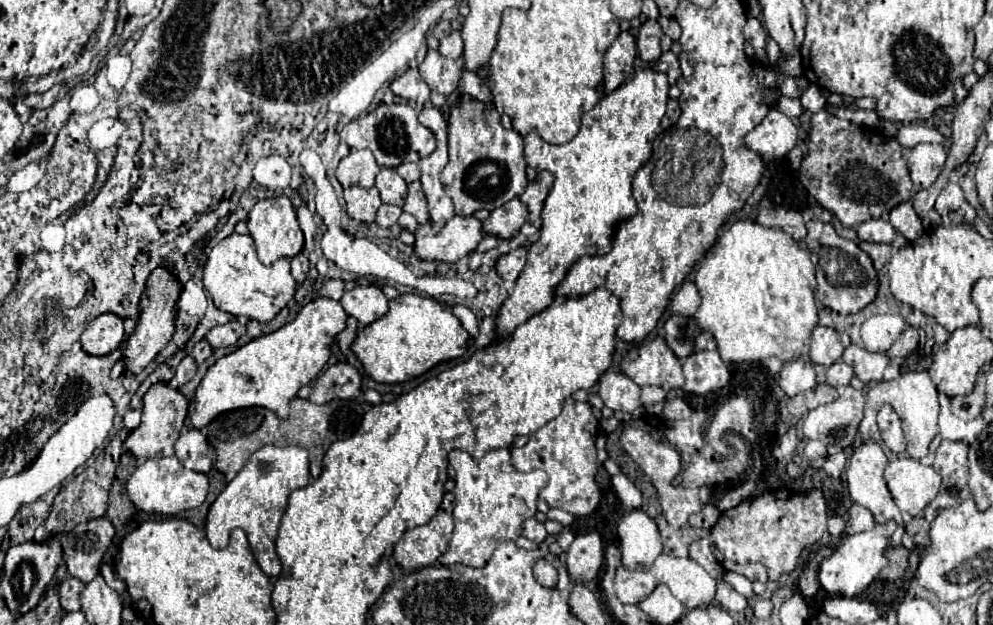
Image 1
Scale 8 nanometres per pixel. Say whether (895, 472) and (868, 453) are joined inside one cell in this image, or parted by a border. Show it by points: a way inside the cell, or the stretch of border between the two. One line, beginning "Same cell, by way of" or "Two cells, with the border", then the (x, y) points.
Two cells, with the border (878, 444), (888, 459), (888, 464), (884, 471), (885, 482), (895, 504), (904, 515)

